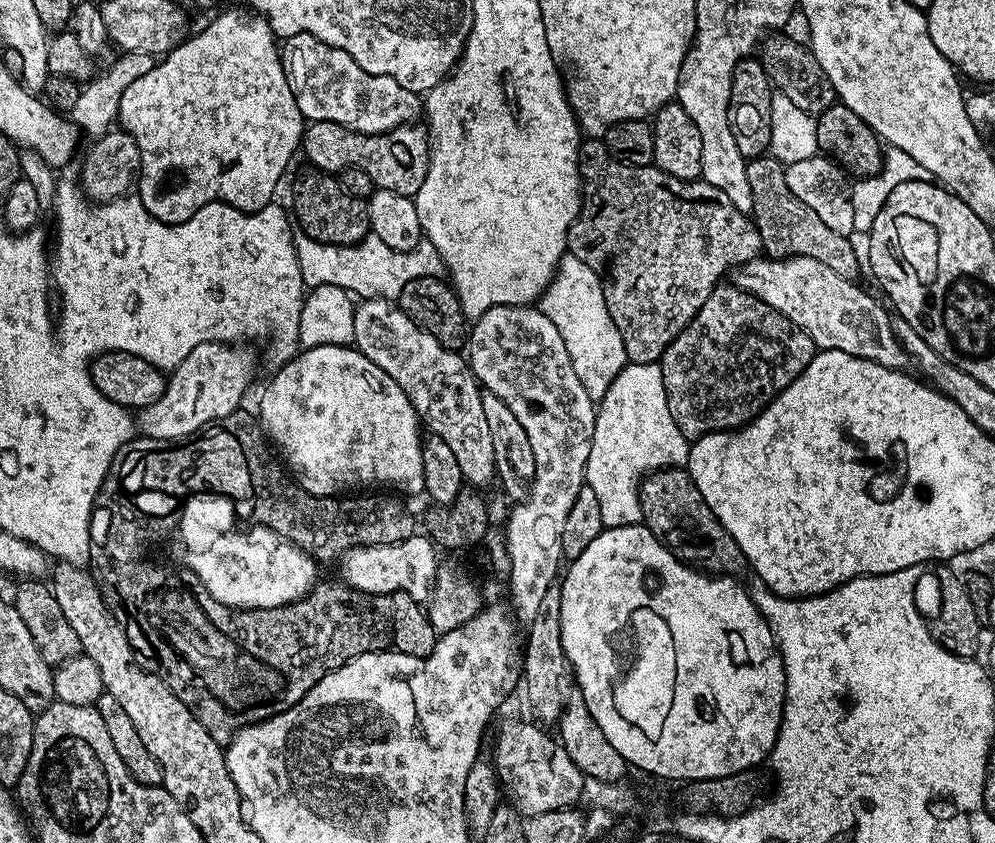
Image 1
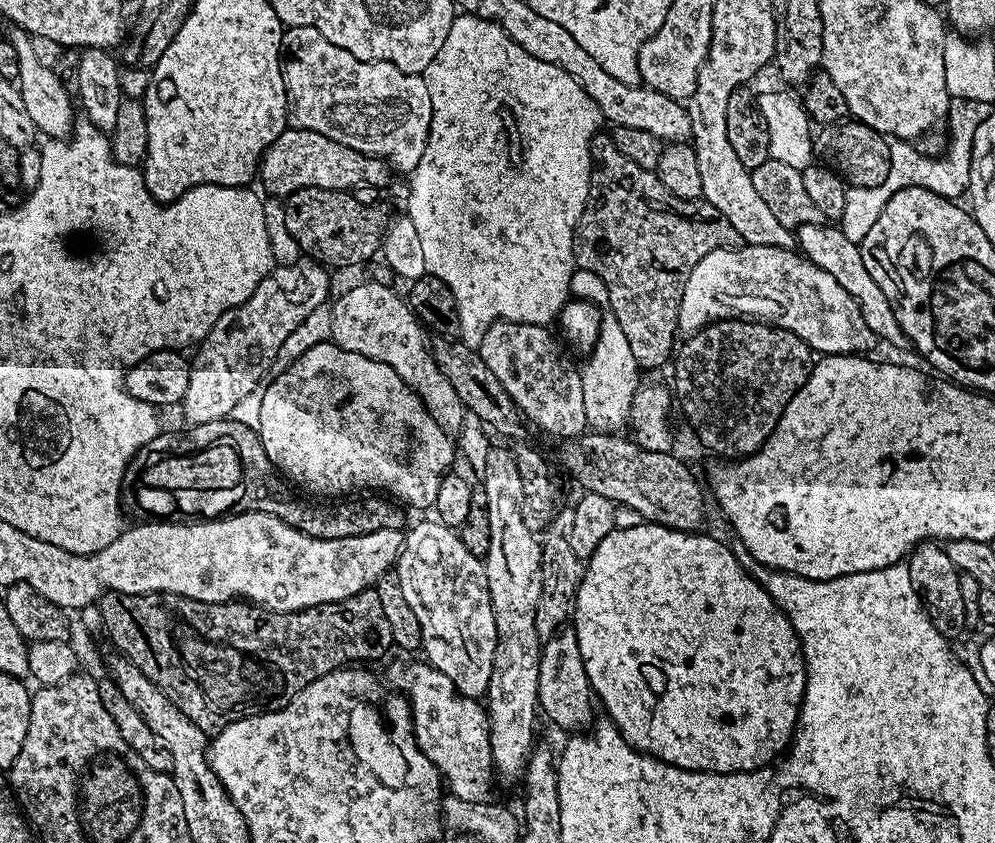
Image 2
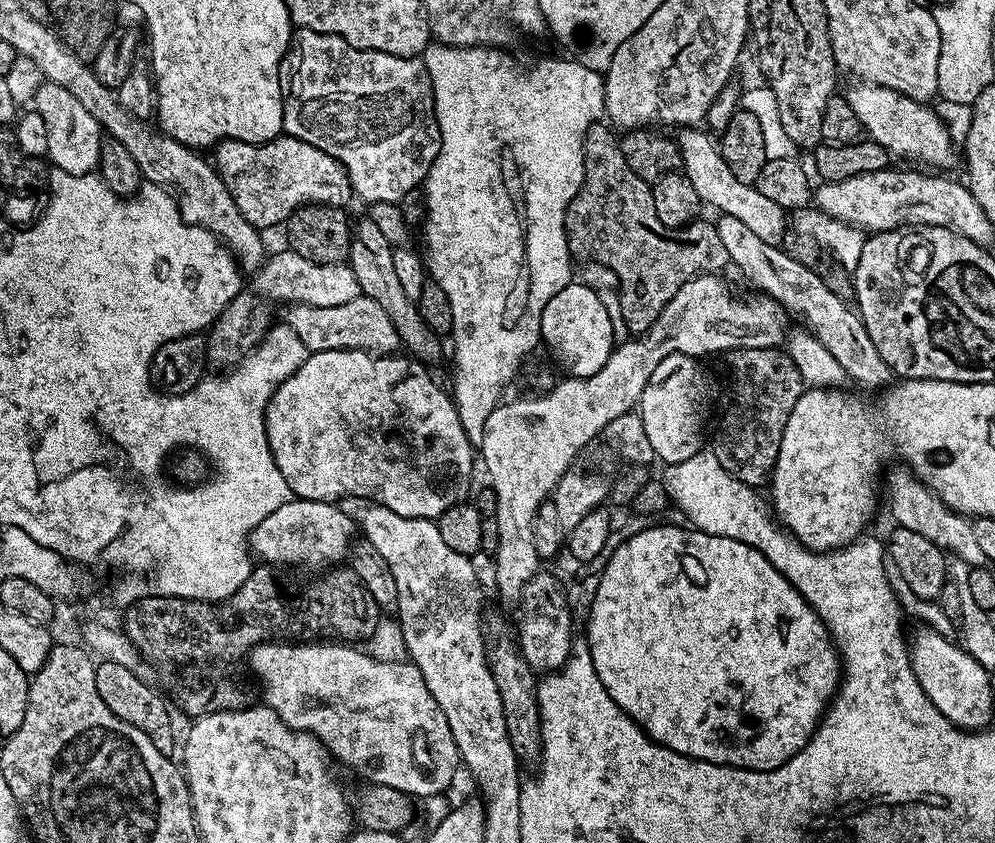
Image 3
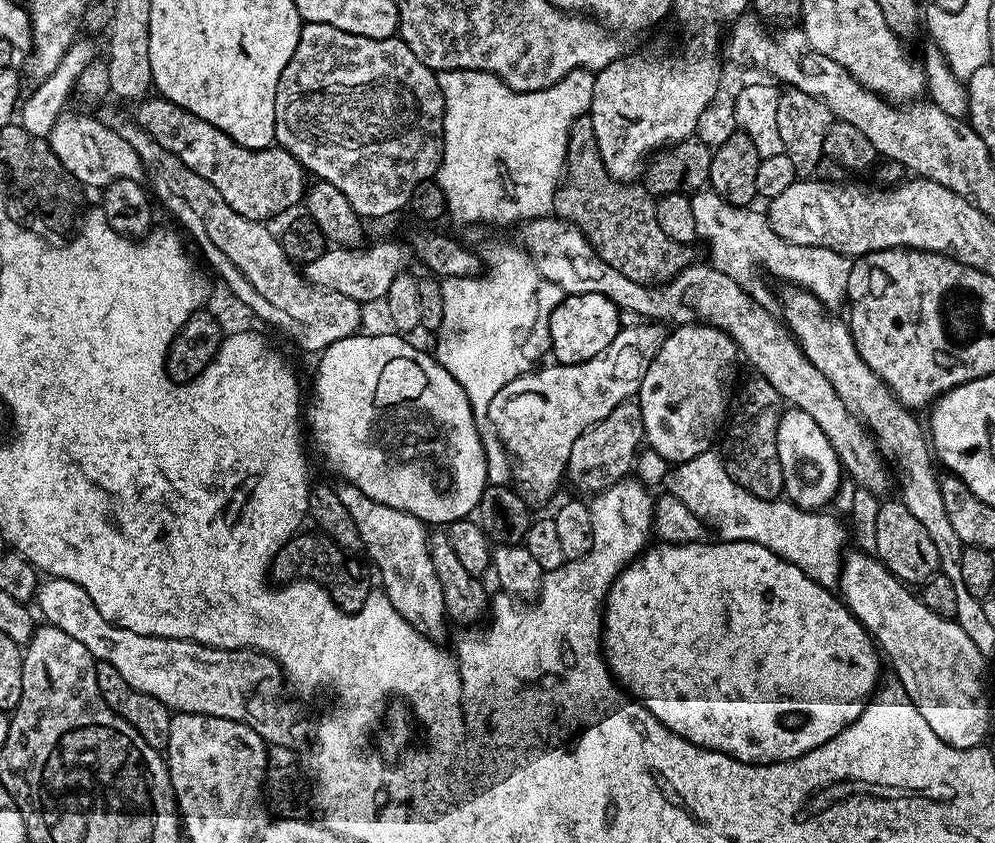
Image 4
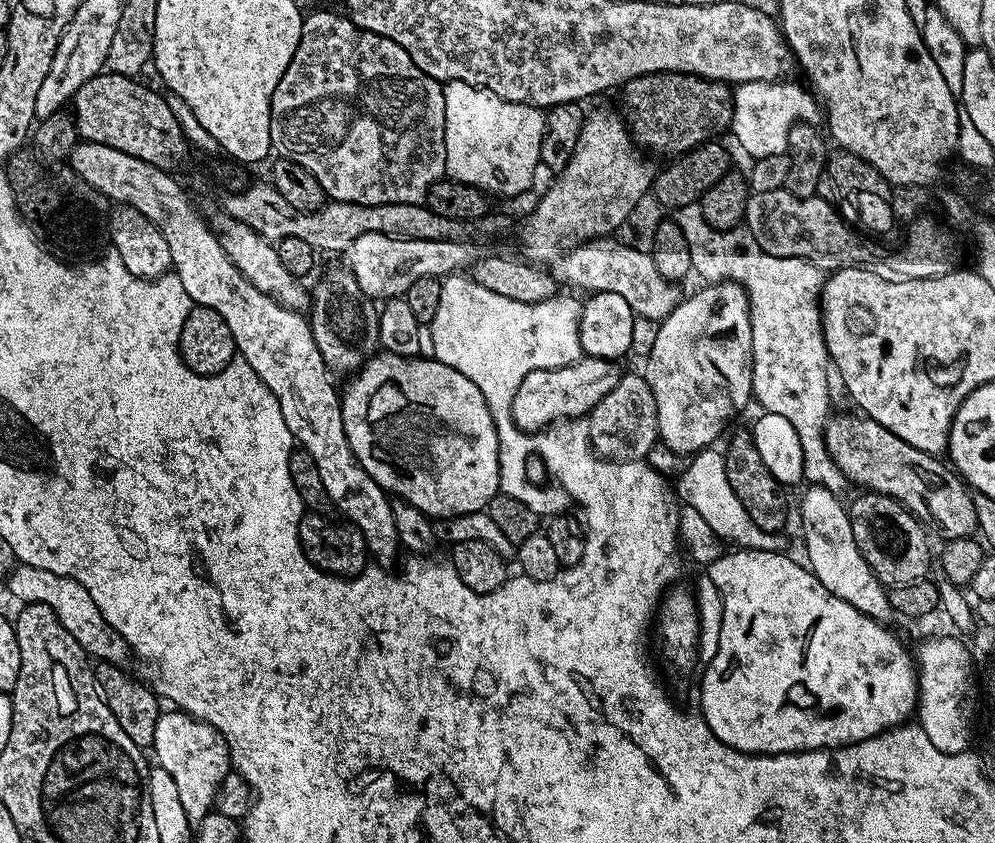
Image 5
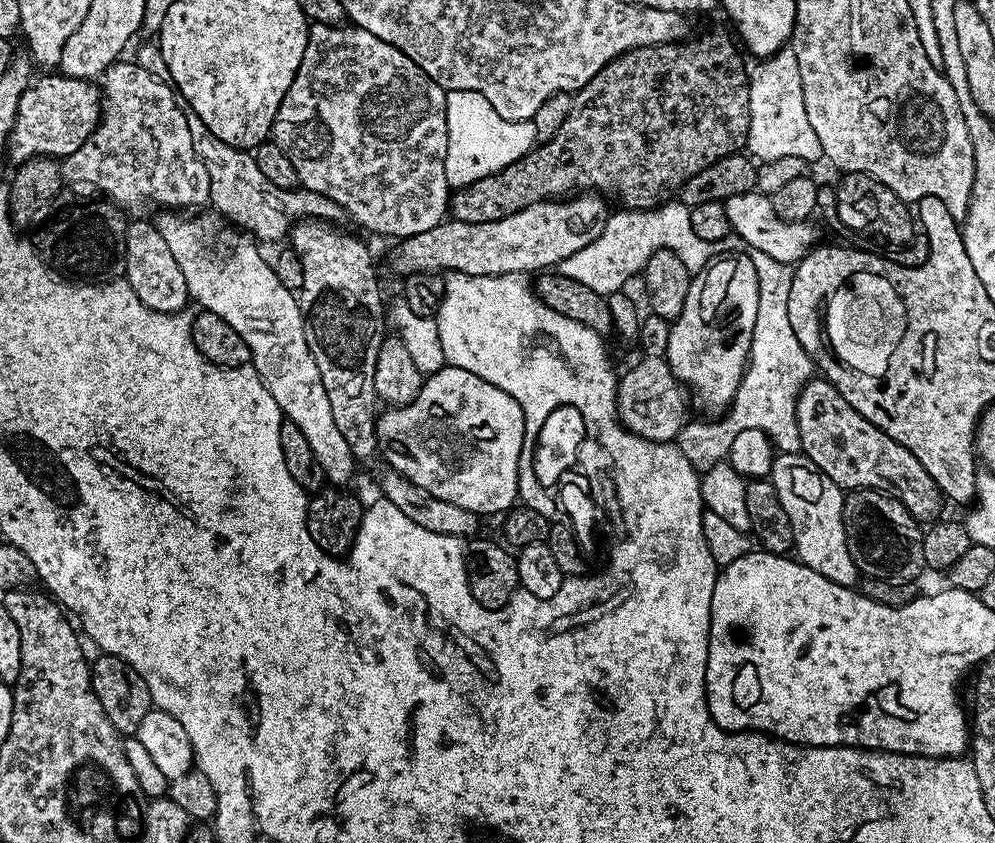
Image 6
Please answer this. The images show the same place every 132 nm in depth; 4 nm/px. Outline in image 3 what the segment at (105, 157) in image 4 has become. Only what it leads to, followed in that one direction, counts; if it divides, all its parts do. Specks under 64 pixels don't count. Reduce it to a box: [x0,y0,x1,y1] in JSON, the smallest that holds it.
[34,82,102,176]

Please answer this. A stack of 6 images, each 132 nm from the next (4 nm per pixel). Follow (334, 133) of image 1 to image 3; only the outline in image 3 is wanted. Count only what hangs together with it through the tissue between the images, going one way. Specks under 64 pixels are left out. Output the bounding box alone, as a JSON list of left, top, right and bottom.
[215,134,350,230]

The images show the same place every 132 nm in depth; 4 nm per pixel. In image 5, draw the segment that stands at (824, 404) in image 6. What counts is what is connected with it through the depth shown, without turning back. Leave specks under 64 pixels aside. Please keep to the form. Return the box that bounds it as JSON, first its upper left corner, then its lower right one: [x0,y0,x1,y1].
[824,412,978,540]

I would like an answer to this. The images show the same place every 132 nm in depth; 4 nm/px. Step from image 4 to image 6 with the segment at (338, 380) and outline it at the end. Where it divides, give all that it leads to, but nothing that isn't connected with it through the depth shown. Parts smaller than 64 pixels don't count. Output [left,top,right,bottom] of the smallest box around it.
[376,366,524,518]

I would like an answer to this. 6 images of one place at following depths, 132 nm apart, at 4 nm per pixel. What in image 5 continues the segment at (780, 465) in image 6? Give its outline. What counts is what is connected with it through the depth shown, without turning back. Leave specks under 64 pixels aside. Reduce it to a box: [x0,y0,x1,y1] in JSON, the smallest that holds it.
[800,486,894,622]

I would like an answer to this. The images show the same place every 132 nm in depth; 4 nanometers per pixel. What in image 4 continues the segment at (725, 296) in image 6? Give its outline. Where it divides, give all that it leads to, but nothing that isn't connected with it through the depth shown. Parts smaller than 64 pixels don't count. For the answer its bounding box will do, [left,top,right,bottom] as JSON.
[638,324,738,465]

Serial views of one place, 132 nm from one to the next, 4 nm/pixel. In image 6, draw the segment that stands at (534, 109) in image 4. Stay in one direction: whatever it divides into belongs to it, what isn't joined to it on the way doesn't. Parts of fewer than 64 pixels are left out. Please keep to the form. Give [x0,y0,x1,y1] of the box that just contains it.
[446,92,537,189]

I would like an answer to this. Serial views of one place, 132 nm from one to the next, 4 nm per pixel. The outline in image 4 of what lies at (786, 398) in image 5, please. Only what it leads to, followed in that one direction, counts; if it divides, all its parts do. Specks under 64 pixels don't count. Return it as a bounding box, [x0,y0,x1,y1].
[691,190,852,310]

